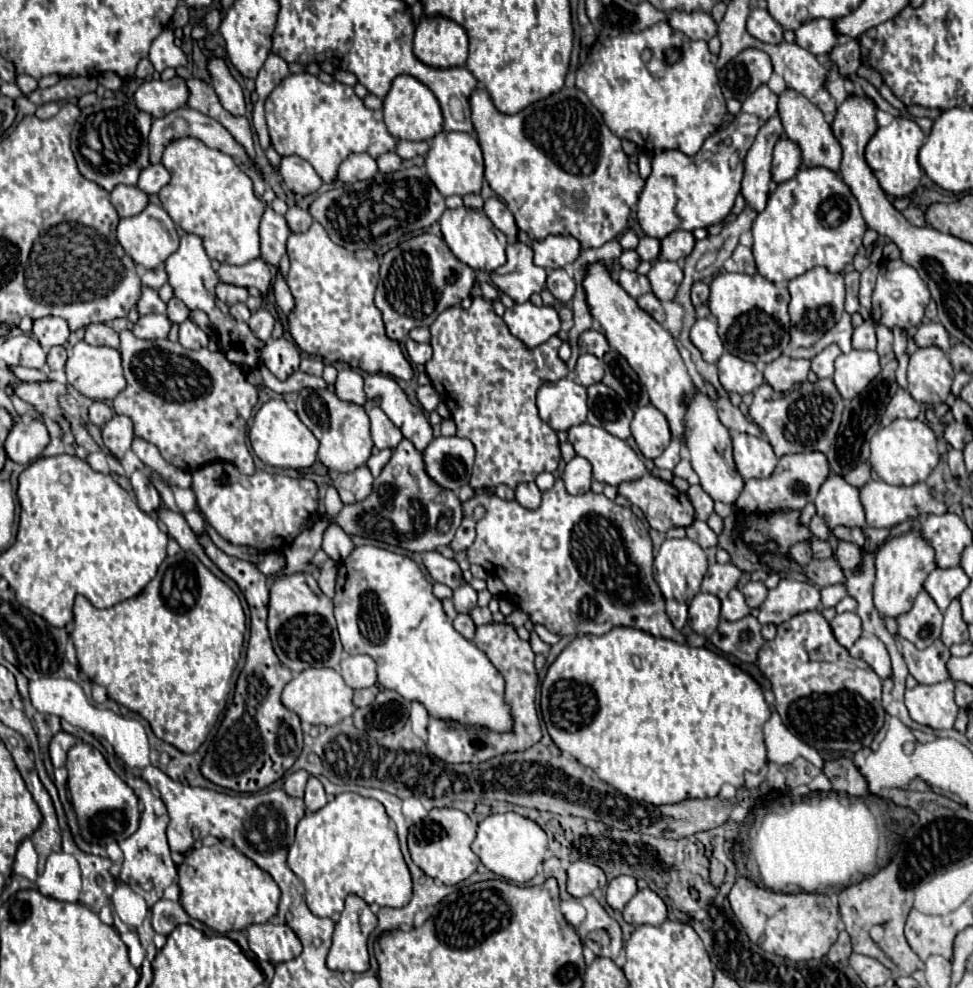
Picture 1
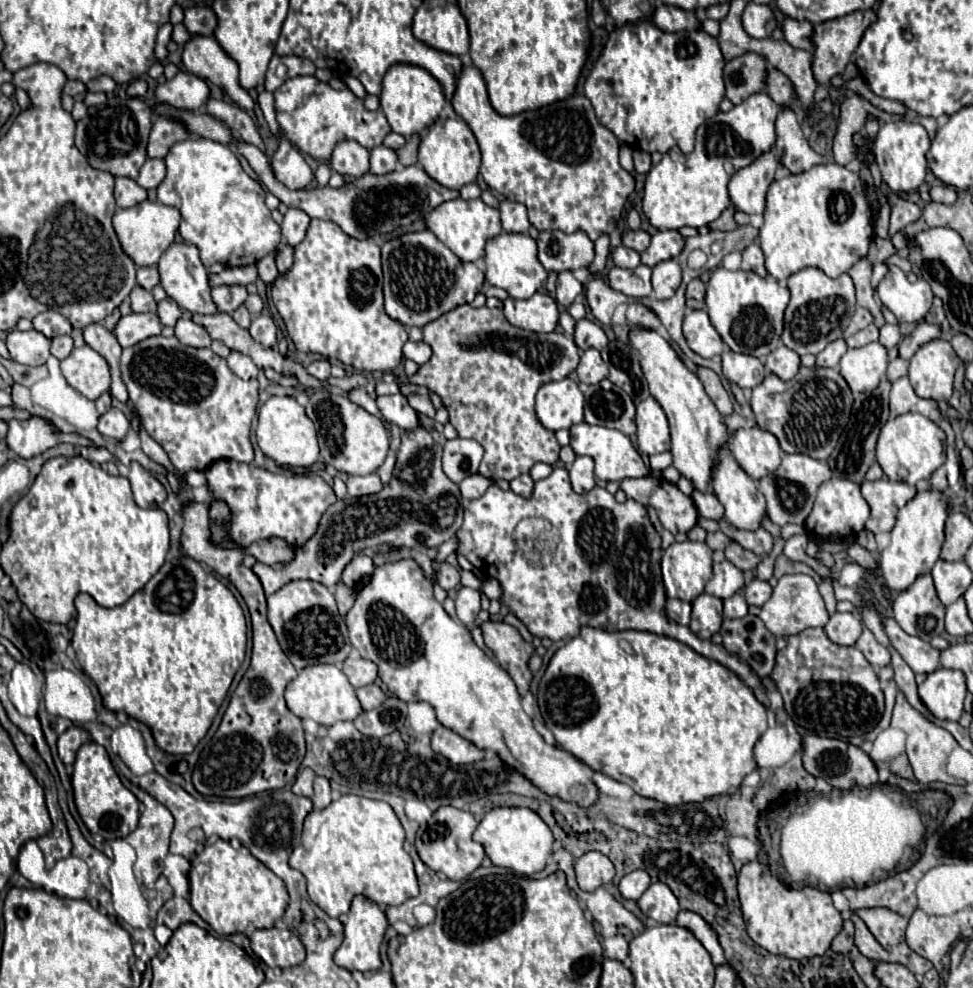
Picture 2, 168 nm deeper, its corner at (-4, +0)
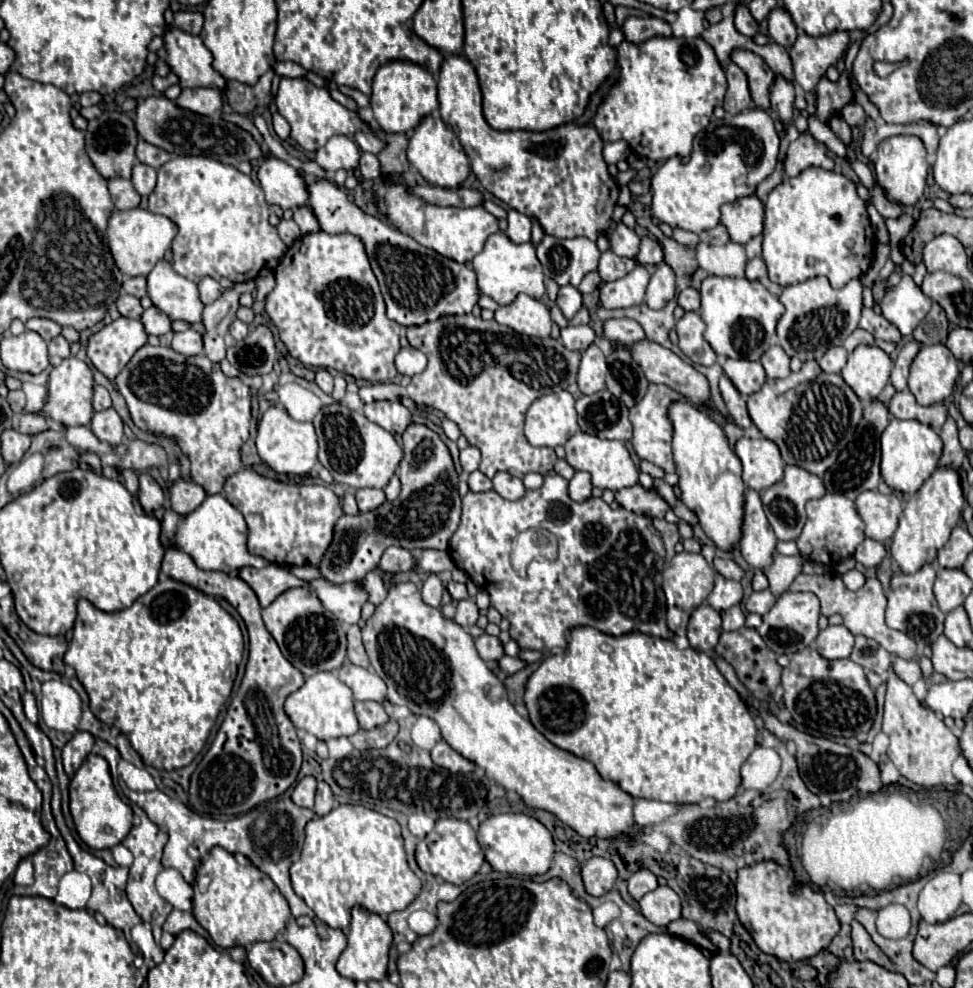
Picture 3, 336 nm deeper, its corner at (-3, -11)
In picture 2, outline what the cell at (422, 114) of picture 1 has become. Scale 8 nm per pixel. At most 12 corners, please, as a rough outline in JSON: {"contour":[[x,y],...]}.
{"contour":[[393,65],[379,95],[395,133],[429,129],[447,99],[425,69]]}

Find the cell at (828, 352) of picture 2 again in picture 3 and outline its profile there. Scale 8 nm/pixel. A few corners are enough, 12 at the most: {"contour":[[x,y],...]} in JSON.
{"contour":[[844,346],[832,348],[820,358],[824,372],[838,372],[848,360]]}

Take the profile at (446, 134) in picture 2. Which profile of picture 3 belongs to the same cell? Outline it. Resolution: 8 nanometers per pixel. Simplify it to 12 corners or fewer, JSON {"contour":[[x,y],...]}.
{"contour":[[424,116],[408,160],[432,186],[458,188],[470,174],[454,130]]}

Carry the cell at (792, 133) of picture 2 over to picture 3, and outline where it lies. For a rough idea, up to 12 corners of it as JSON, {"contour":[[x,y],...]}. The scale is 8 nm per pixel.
{"contour":[[776,76],[772,112],[788,124],[794,112],[794,84]]}

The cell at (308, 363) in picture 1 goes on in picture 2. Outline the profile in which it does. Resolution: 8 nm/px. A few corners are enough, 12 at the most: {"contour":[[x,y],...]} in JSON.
{"contour":[[317,359],[307,367],[307,373],[317,379],[329,377],[329,361]]}

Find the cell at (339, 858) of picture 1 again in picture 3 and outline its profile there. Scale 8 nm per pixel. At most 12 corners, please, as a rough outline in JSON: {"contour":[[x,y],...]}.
{"contour":[[340,804],[306,824],[294,892],[330,928],[420,892],[402,828]]}

